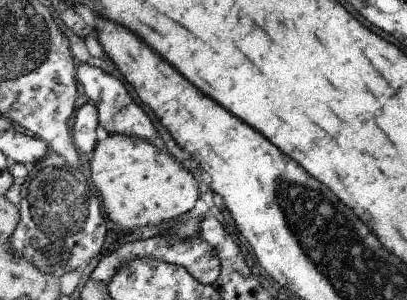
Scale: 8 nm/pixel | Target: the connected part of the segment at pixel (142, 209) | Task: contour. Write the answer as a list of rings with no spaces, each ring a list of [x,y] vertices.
[[[112,133],[104,140],[98,141],[89,165],[92,185],[97,189],[99,198],[102,198],[100,200],[104,203],[106,214],[124,230],[134,230],[139,226],[156,226],[168,220],[174,222],[194,208],[197,198],[204,191],[196,171],[184,167],[162,145],[152,144],[136,135]]]

